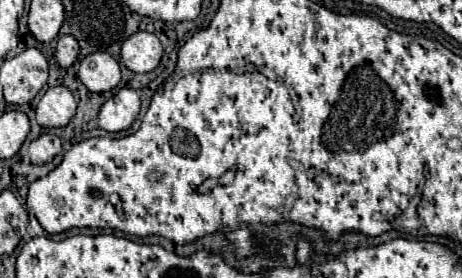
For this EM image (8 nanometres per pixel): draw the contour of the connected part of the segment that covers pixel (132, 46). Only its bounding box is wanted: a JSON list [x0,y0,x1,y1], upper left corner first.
[121,32,163,74]

